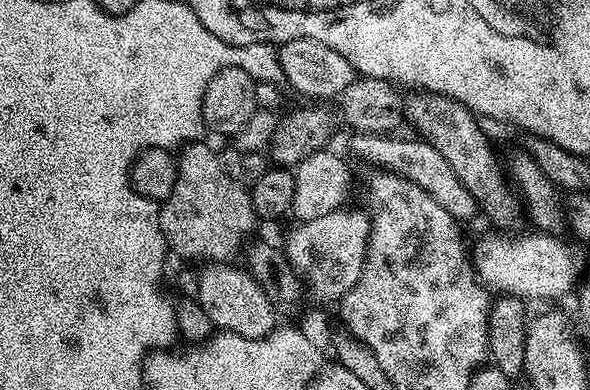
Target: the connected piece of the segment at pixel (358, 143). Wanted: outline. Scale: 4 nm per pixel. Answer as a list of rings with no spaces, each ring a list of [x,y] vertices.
[[[353,132],[351,136],[352,149],[362,160],[369,161],[377,170],[397,173],[400,177],[418,183],[418,187],[422,187],[422,191],[426,191],[434,199],[438,199],[438,203],[442,203],[442,207],[446,207],[446,211],[450,211],[450,215],[455,221],[467,223],[475,213],[478,213],[474,195],[470,195],[470,191],[466,191],[462,179],[458,179],[458,175],[454,175],[454,167],[450,167],[450,163],[446,163],[446,159],[442,159],[440,152],[429,141],[423,139],[411,141],[408,137],[400,137],[401,135],[378,133]]]

